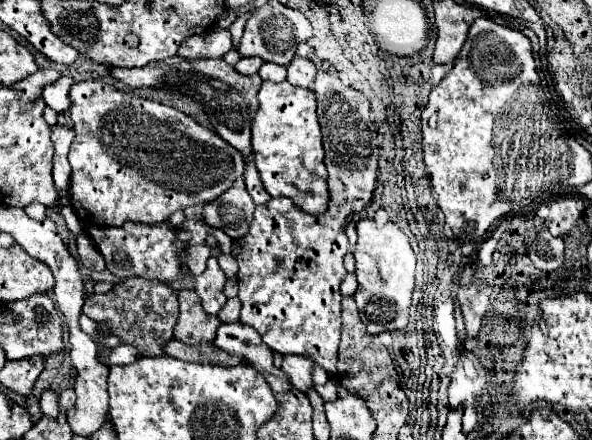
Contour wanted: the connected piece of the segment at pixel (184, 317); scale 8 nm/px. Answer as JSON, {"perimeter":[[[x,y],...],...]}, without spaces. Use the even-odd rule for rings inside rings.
{"perimeter":[[[189,289],[179,291],[179,305],[181,305],[181,313],[174,327],[174,338],[187,345],[213,343],[215,331],[221,325],[219,317],[217,315],[211,317],[209,313],[203,313],[199,295]]]}

